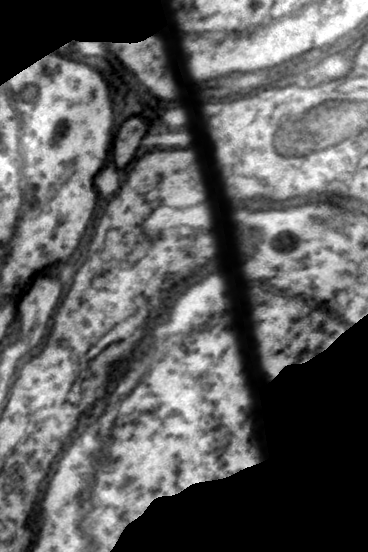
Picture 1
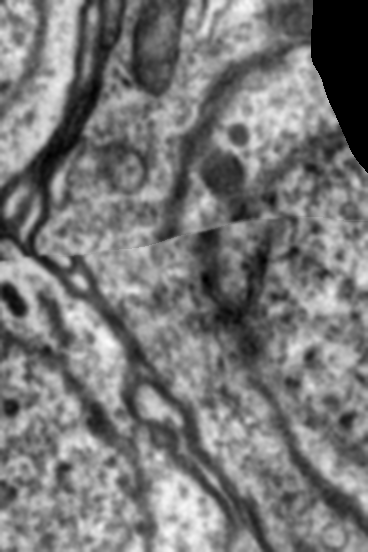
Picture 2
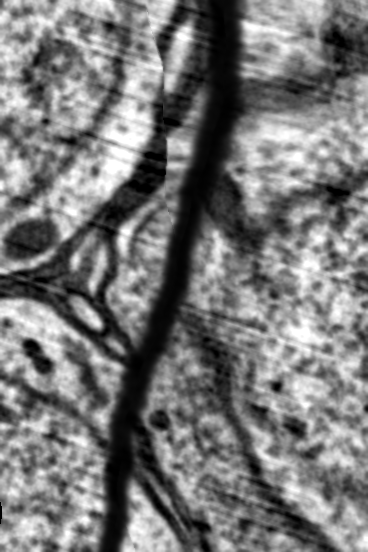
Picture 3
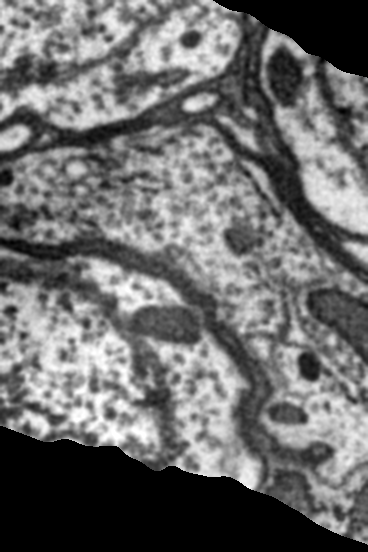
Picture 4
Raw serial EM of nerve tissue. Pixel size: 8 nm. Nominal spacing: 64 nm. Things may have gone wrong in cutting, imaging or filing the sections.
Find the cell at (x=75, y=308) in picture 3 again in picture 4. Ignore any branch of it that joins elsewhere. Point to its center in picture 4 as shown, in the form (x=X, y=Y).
(x=202, y=101)

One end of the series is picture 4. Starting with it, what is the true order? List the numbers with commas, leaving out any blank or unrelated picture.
4, 3, 2, 1

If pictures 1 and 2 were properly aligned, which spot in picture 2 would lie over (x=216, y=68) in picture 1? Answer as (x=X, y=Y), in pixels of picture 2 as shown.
(x=55, y=102)

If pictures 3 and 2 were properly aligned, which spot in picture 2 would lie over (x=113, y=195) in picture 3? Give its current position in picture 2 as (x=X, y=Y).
(x=48, y=139)

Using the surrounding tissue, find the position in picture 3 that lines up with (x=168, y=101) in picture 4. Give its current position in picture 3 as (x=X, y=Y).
(x=104, y=344)

